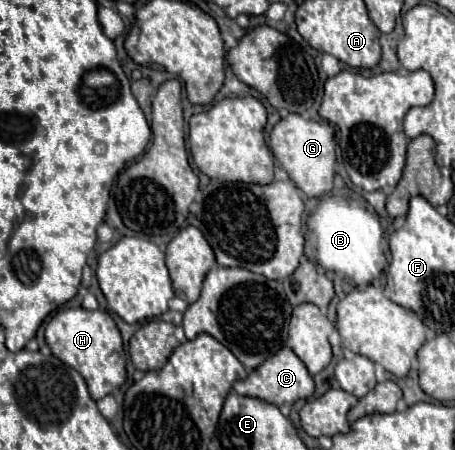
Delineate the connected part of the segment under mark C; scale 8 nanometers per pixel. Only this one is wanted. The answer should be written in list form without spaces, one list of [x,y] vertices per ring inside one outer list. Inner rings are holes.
[[[283,347],[283,351],[277,351],[275,355],[271,355],[271,359],[265,359],[245,379],[235,381],[233,383],[233,389],[239,395],[259,397],[259,399],[263,399],[263,401],[273,403],[273,405],[279,407],[283,403],[295,403],[299,399],[311,397],[313,391],[315,391],[315,383],[313,383],[313,377],[309,375],[307,367],[303,365],[303,361],[289,347]]]

